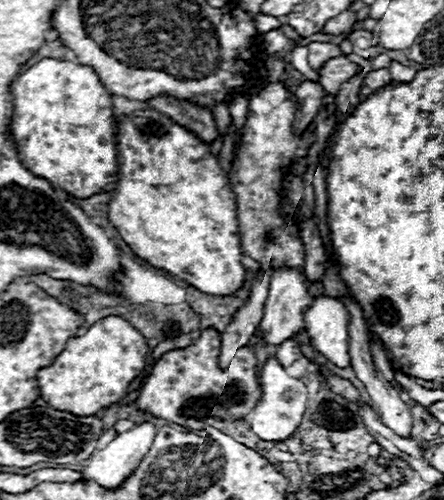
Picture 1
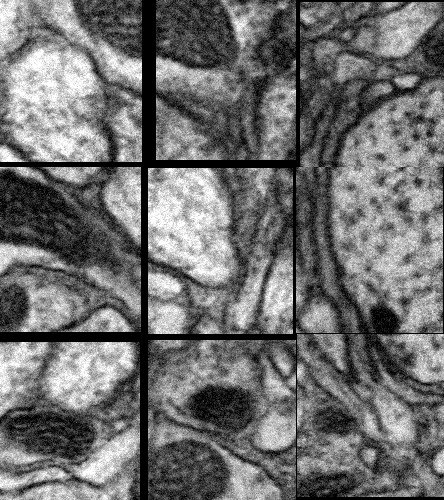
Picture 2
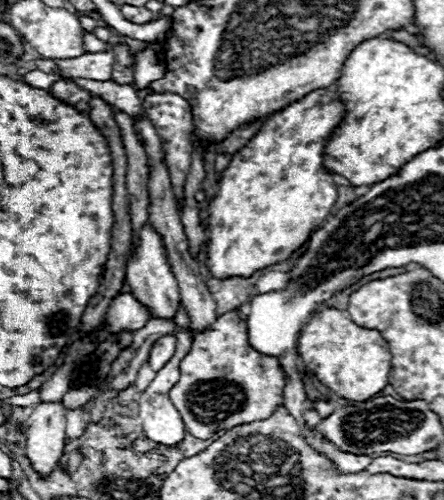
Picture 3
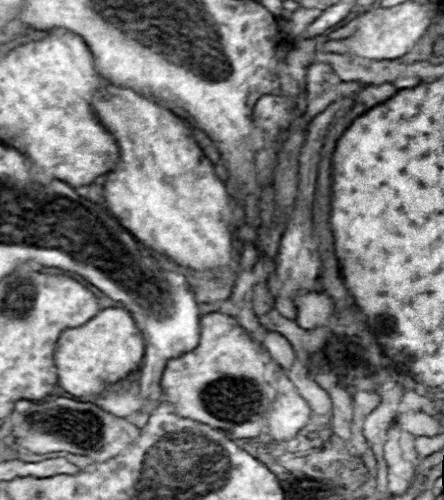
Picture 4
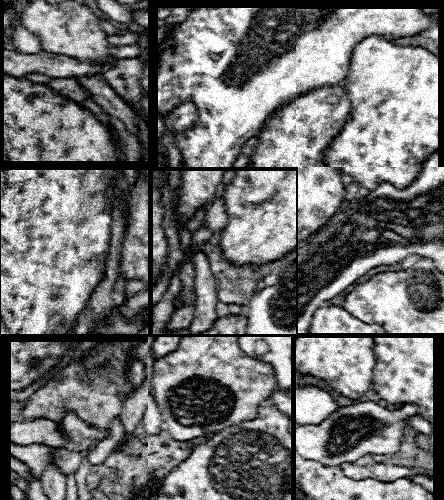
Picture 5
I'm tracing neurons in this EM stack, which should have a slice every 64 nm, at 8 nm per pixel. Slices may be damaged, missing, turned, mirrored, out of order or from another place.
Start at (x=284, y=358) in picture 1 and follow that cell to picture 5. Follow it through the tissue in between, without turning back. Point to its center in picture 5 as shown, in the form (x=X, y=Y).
(x=166, y=342)

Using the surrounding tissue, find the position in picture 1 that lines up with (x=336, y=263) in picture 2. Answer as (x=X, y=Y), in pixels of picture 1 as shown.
(x=339, y=257)

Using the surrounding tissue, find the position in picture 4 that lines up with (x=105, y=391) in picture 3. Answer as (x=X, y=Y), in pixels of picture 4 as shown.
(x=338, y=391)

